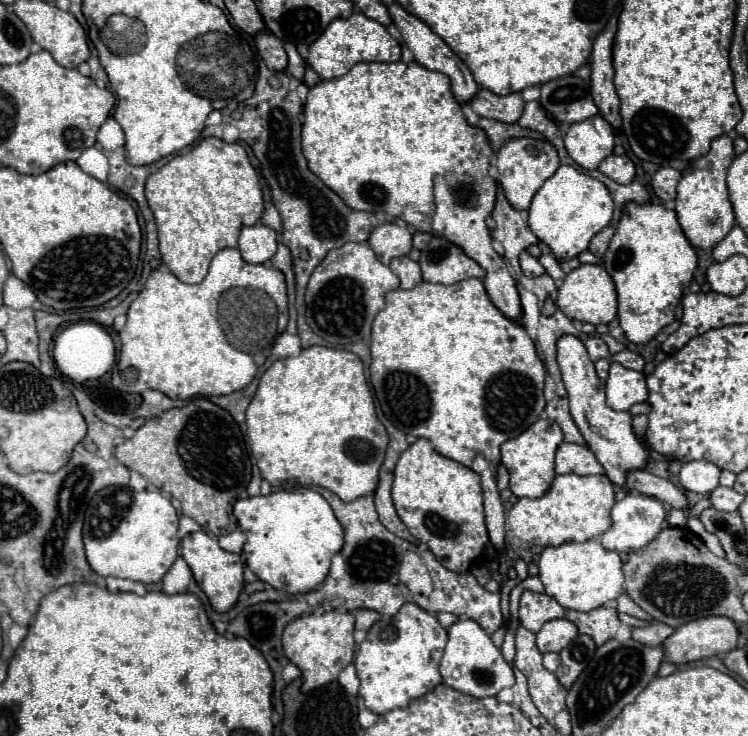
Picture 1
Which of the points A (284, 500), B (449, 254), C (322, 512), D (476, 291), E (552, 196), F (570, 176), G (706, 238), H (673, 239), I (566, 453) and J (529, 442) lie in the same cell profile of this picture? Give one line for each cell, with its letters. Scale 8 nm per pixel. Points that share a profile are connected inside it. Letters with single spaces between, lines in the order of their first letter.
A C
B
D
E F
G
H
I
J

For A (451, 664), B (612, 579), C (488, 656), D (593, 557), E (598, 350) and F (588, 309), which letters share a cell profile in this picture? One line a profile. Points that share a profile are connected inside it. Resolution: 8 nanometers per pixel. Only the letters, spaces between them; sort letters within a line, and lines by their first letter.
A C
B D
E
F

